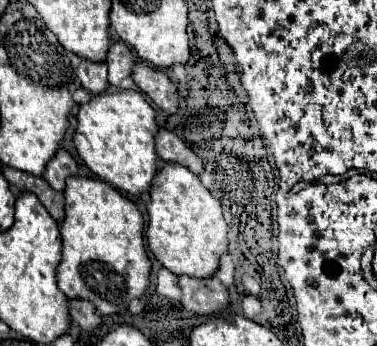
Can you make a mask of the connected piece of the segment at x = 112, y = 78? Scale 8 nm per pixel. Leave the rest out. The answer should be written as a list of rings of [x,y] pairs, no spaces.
[[[113,42],[107,56],[107,66],[109,66],[109,84],[113,90],[117,90],[121,88],[121,82],[131,76],[135,66],[135,56],[123,42]]]

